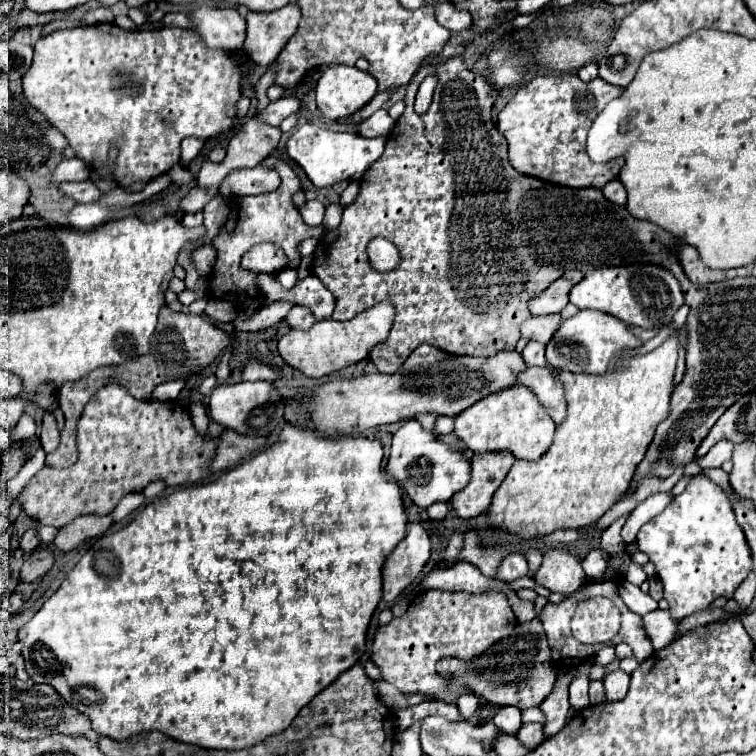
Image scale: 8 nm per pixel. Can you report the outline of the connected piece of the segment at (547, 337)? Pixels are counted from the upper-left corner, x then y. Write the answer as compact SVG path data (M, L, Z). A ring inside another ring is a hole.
M561 315L531 317L521 325L521 333L527 339L533 339L533 341L547 345L551 341L551 337L555 335L555 331L559 329L559 323L561 323Z

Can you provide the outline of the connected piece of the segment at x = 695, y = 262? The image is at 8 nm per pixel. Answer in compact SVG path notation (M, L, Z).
M691 245L679 247L679 261L681 261L683 269L685 269L685 275L693 283L699 283L699 285L701 283L713 283L713 281L735 279L735 277L749 277L751 275L751 267L737 267L737 269L729 269L729 271L711 269L707 265L703 265L703 261L699 259L699 253Z

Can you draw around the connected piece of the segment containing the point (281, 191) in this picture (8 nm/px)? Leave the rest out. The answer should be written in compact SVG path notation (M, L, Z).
M265 157L261 161L263 167L275 169L281 175L281 187L275 193L265 193L265 195L257 195L257 197L231 197L229 205L231 205L231 213L229 219L225 221L225 225L221 227L219 235L213 239L213 247L217 251L217 261L215 267L211 269L209 277L207 277L207 297L209 299L223 299L223 301L231 301L233 307L245 309L245 307L257 307L257 297L259 297L259 287L257 287L257 273L247 271L241 267L241 257L255 245L255 243L263 243L263 241L271 241L277 245L283 245L285 255L289 257L287 267L289 269L297 269L301 263L301 255L299 255L299 245L305 239L319 239L323 235L323 227L309 227L303 219L299 209L293 205L293 195L301 189L301 181L297 177L297 173L293 171L293 167L289 163L285 163L279 157Z

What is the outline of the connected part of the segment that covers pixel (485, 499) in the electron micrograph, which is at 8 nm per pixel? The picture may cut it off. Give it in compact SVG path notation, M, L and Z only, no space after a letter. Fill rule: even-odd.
M477 453L477 455L473 455L473 459L471 459L471 465L473 465L471 483L461 493L457 493L451 499L451 505L453 505L455 513L457 513L457 517L461 517L461 519L473 519L473 517L483 515L489 509L489 505L491 505L493 493L497 491L497 487L507 477L513 461L515 459L511 459L509 453Z

